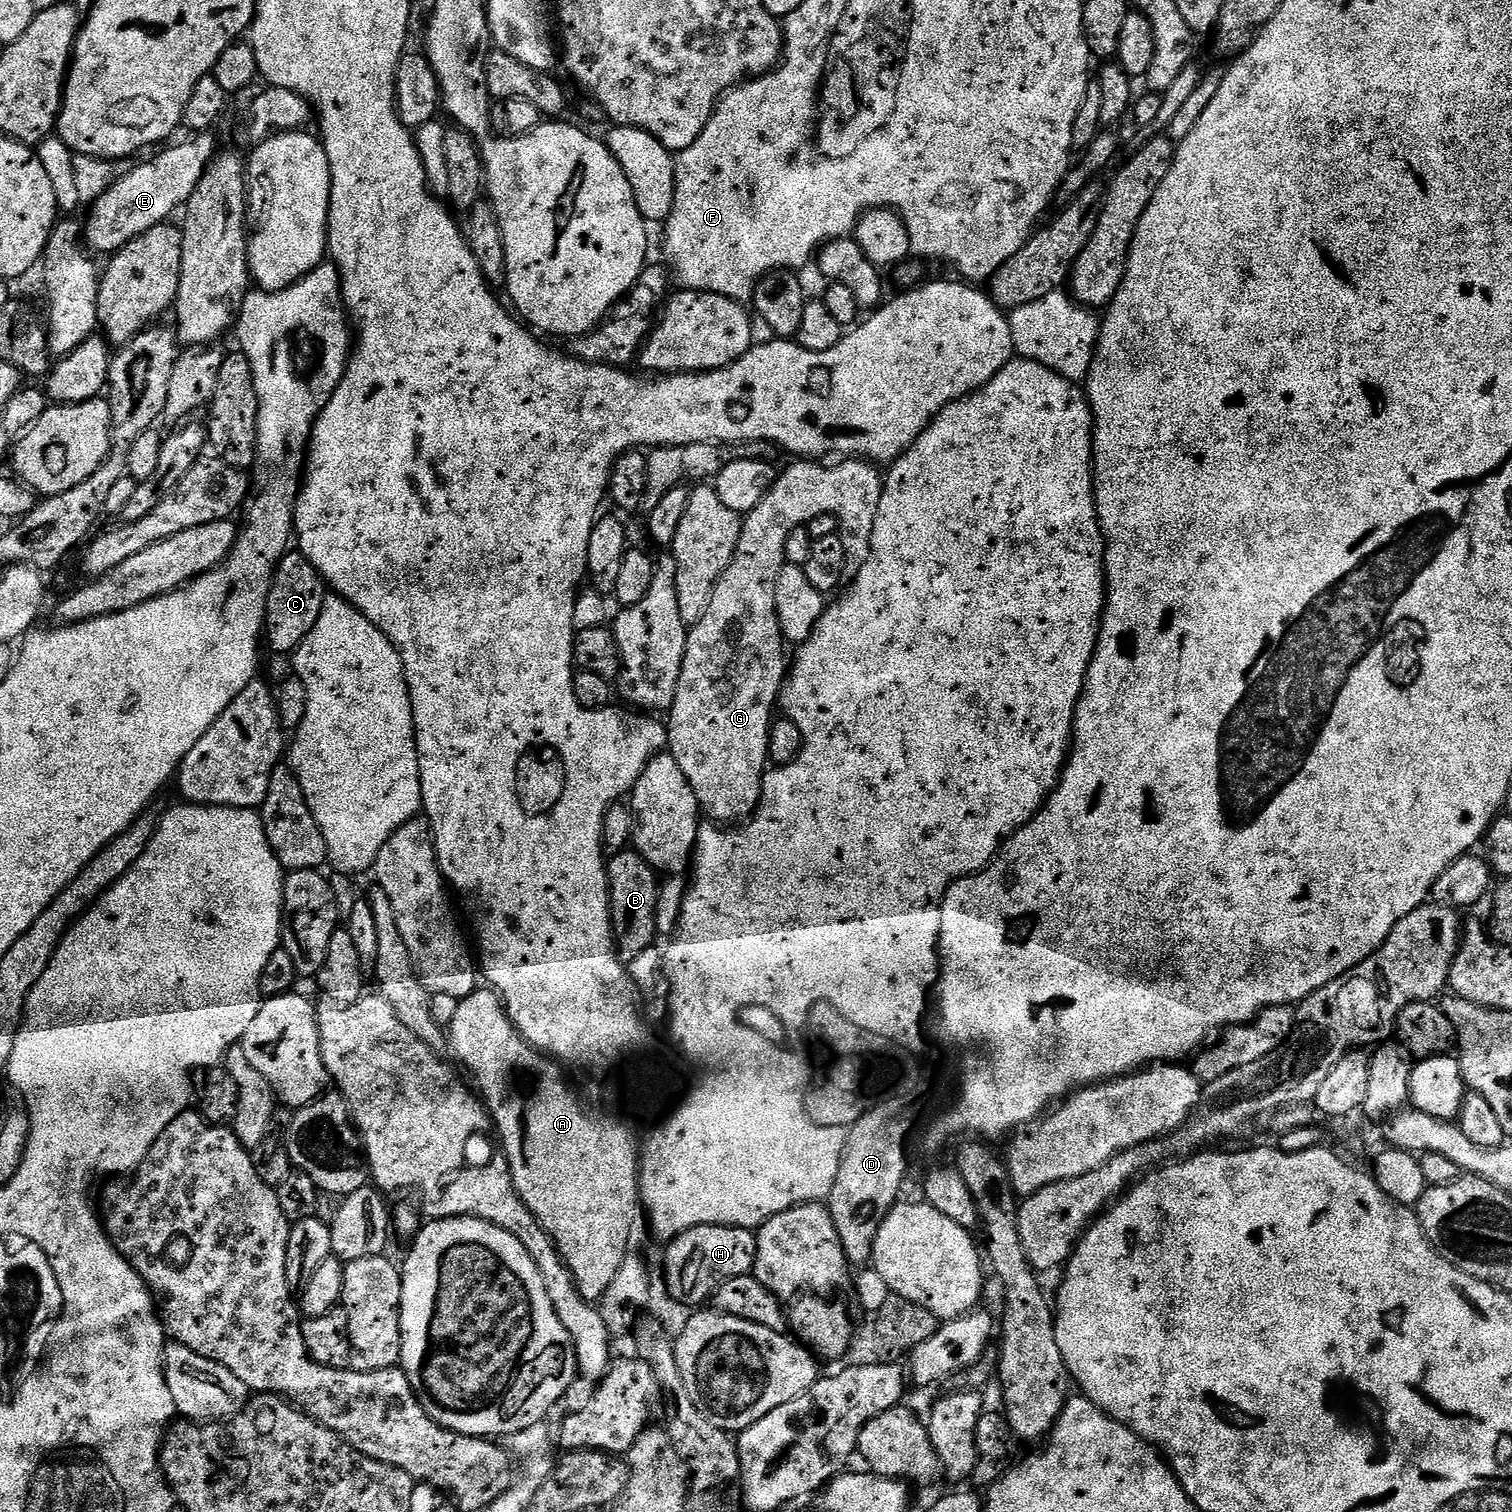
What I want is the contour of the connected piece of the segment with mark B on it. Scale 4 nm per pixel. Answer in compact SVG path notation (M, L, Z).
M625 850L607 861L608 865L608 897L610 898L610 914L612 915L612 936L616 940L616 951L621 960L630 962L642 954L642 950L650 950L657 943L658 937L658 890L660 880L656 869L646 862L635 850Z

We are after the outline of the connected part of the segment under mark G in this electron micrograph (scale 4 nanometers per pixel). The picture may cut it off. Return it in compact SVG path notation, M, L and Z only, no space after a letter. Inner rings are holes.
M800 458L792 463L796 464L790 465L785 472L781 471L777 475L774 486L766 494L766 498L762 498L762 502L758 502L758 506L754 506L754 510L750 510L743 517L740 526L740 537L738 538L738 550L734 554L730 566L726 566L722 578L714 586L714 594L710 598L710 606L706 606L706 614L702 614L700 621L688 628L686 654L682 658L682 674L678 678L678 694L674 698L670 715L667 717L669 720L666 720L668 730L667 751L671 752L672 757L678 762L678 766L682 766L682 774L686 774L686 782L690 782L690 786L694 790L694 798L698 798L701 813L709 821L719 822L724 826L736 826L755 816L756 808L760 805L764 773L770 764L768 759L768 732L772 729L772 721L774 719L772 707L774 709L777 707L780 689L786 679L786 660L784 664L786 641L783 634L780 633L778 610L776 609L778 574L782 574L785 565L786 538L790 538L790 534L794 534L794 530L805 527L814 518L818 518L822 514L830 514L836 519L838 535L844 539L844 545L846 546L846 570L844 575L848 578L854 578L862 570L862 566L866 566L866 562L870 562L872 539L874 538L874 521L878 519L878 506L882 502L882 494L884 493L884 476L882 472L876 469L879 467L875 463L869 462L864 458L844 458L839 462L821 462L816 458Z

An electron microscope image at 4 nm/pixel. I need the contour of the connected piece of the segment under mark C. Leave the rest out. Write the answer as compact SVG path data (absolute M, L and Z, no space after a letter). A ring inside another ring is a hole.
M298 550L285 552L284 557L276 563L272 575L272 585L268 595L266 610L266 644L276 652L291 654L298 646L302 646L302 638L314 630L318 622L318 614L322 614L322 602L326 595L326 585L318 570L310 566L310 562Z

